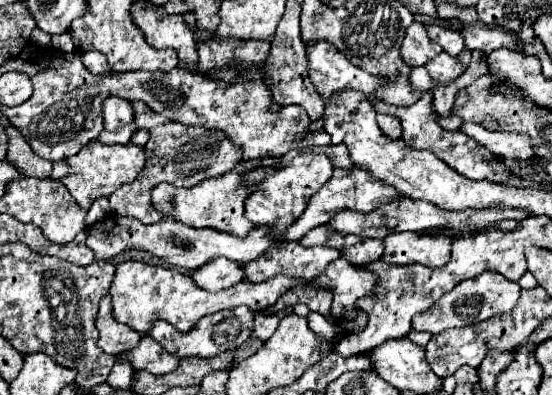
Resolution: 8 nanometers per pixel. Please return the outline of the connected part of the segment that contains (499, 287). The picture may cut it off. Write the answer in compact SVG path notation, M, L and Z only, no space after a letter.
M480 273L478 277L470 281L458 283L450 293L446 293L440 301L436 301L430 309L418 313L412 319L412 329L414 331L428 331L428 333L440 333L450 327L462 327L462 325L474 325L478 321L484 321L496 313L504 313L514 309L518 303L518 297L522 293L522 287L518 281L506 281L500 273Z

